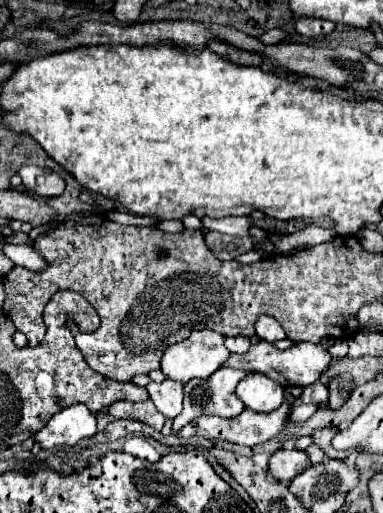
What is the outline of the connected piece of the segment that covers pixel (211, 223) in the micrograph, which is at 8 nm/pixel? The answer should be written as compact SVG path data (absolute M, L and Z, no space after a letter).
M204 217L202 223L206 225L206 229L228 233L228 235L242 237L242 235L250 233L250 219L248 217L222 217L222 219Z

